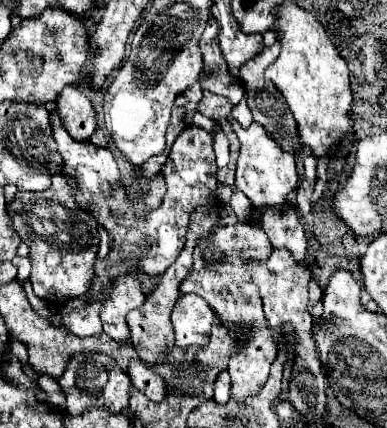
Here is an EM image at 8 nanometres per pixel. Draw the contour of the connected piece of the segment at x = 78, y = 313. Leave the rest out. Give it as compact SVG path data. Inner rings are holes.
M83 297L67 301L61 305L59 313L63 317L63 323L67 325L67 331L77 335L77 337L87 337L87 335L99 335L103 333L101 329L101 319L99 319L99 307L101 303L87 305Z

